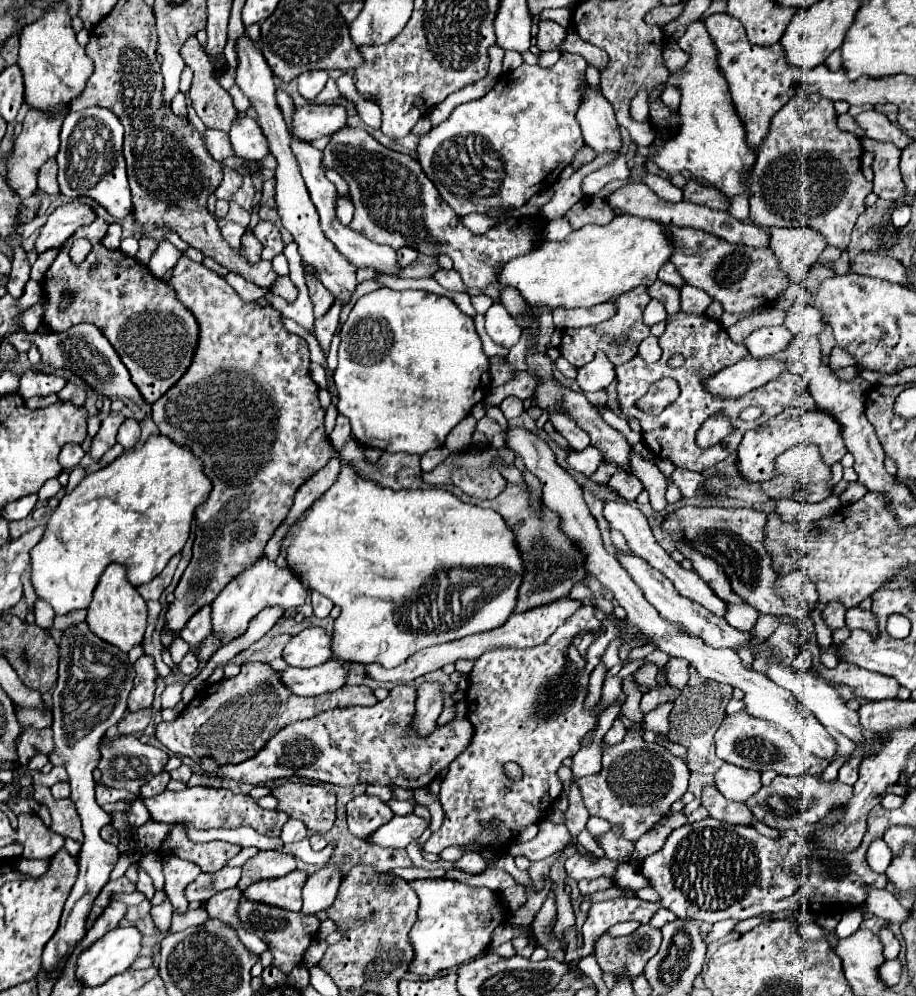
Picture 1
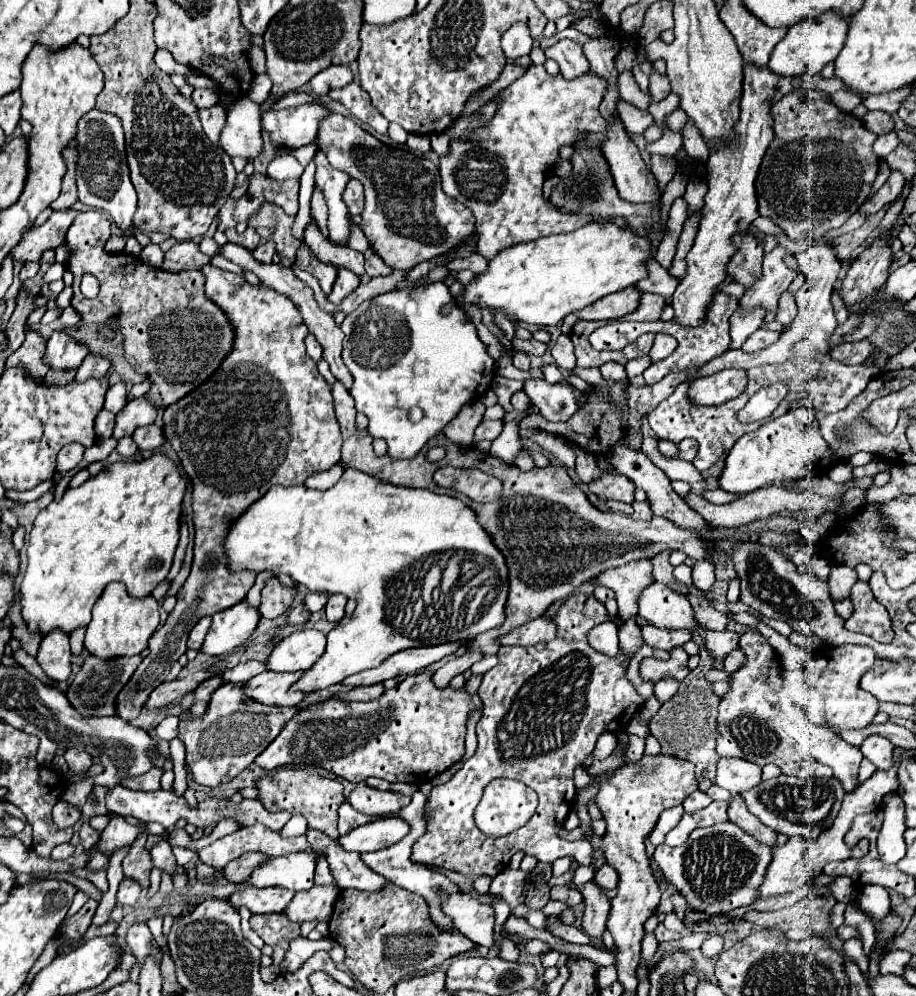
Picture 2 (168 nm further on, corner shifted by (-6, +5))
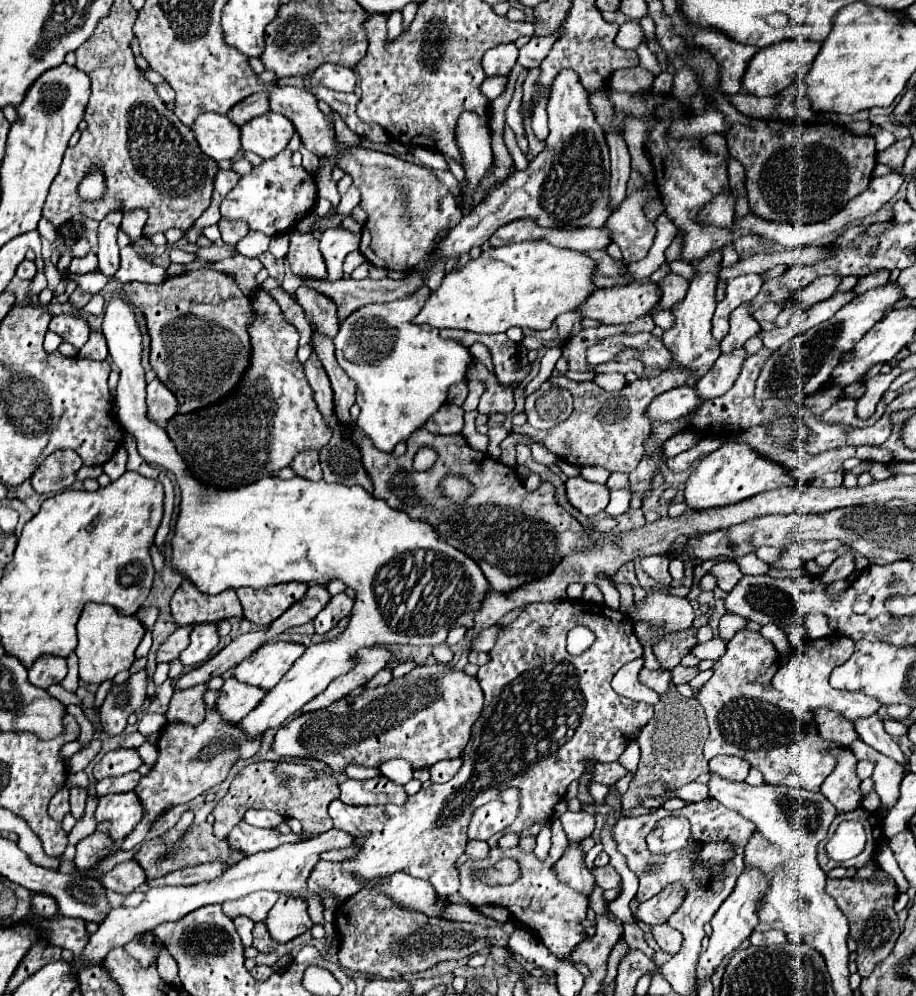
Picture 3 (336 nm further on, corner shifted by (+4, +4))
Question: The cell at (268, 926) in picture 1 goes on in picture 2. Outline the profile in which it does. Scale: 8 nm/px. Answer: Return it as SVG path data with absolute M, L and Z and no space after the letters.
M267 913L251 915L251 929L273 947L273 965L279 965L285 959L289 943L301 935L301 925L289 921L285 913Z

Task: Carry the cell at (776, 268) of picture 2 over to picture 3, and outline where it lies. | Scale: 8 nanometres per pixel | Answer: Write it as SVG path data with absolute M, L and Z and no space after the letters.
M739 306L735 308L735 312L731 314L731 330L729 334L721 340L721 354L727 354L727 352L733 352L737 348L743 348L743 344L757 336L757 332L761 330L759 322L753 320L753 316L747 312L745 306Z

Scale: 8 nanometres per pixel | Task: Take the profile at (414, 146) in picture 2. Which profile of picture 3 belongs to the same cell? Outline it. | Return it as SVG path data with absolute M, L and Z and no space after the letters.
M409 148L409 154L413 156L415 164L433 168L433 170L449 170L445 158L433 150L425 150L425 148Z

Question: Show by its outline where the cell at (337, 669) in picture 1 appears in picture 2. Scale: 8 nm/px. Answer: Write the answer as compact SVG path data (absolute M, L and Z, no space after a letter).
M263 671L251 681L245 683L245 693L265 705L299 705L307 693L305 691L293 691L293 683L297 683L303 677L303 671L289 671L289 673L277 673L277 671Z

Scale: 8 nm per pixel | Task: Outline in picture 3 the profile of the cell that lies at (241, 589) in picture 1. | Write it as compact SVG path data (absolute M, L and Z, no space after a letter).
M195 624L189 636L189 646L179 654L183 666L195 666L209 658L211 650L219 644L217 626L213 624Z

